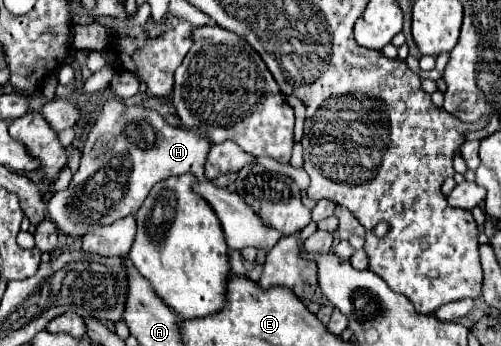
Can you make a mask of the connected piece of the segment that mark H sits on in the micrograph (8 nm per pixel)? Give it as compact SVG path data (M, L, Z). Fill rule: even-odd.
M108 99L88 133L78 173L72 177L66 191L52 195L48 213L70 237L82 237L94 225L112 225L114 221L136 213L150 189L168 177L192 173L198 181L206 179L204 163L210 145L210 139L192 129L166 123L166 119L152 109L126 107L116 99ZM100 171L104 171L102 177L94 179L100 181L100 187L82 187Z

